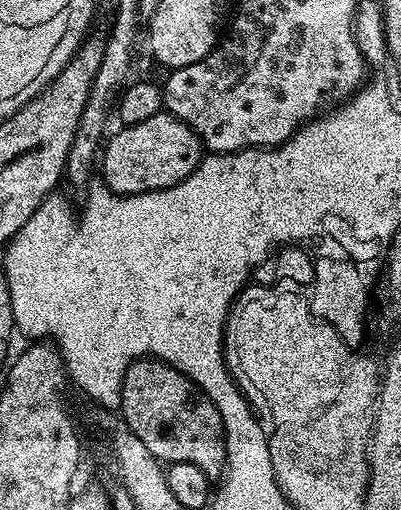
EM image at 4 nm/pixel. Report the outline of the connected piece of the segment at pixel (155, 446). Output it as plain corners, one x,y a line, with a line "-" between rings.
158,358
135,359
125,372
121,417
137,436
137,440
141,440
141,444
145,444
145,448
149,448
149,452
153,452
153,456
158,458
160,463
194,464
196,468
201,468
201,472
205,472
207,478
222,479
227,453
223,447
221,416
209,396
205,396
201,388
193,384
193,380
189,380
189,376
177,372
177,368
160,362

